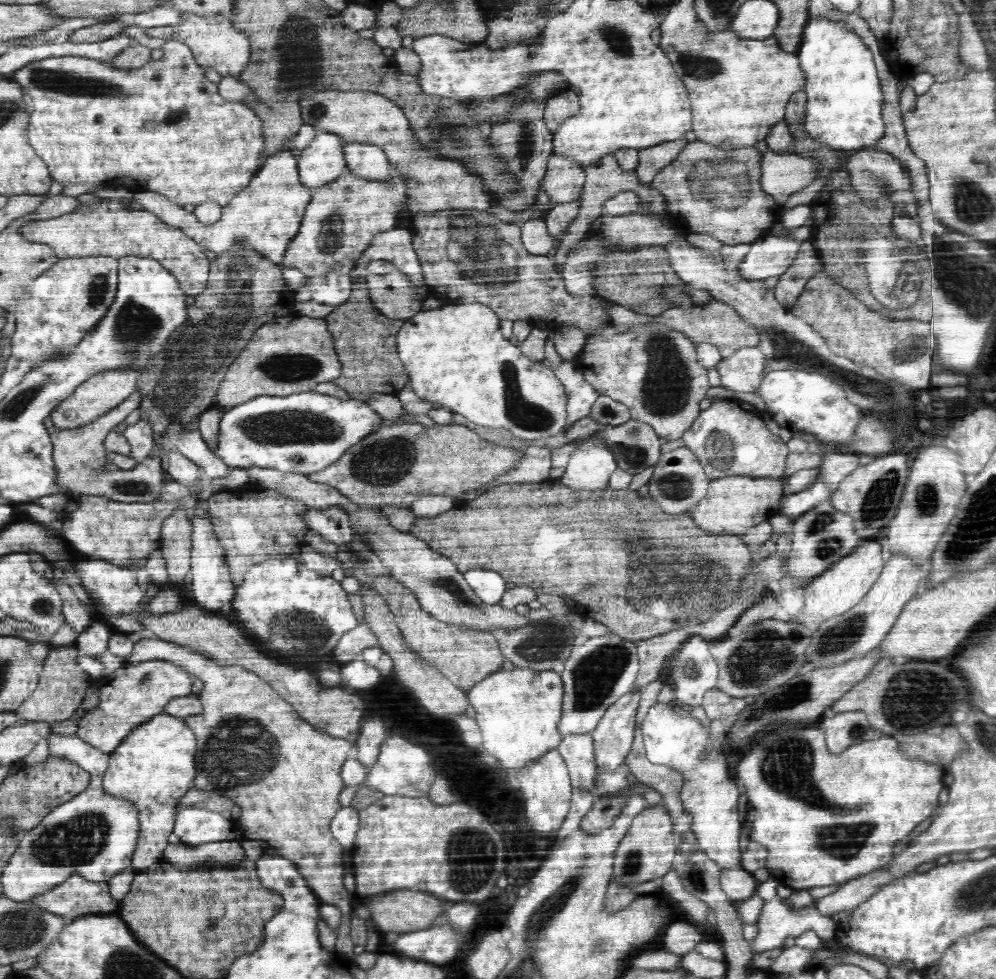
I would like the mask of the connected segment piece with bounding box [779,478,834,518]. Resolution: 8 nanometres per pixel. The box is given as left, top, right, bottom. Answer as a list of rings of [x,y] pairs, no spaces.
[[[818,478],[812,488],[797,492],[796,494],[785,495],[780,501],[779,512],[786,516],[795,518],[816,508],[822,501],[829,500],[829,496],[834,492],[826,483]]]

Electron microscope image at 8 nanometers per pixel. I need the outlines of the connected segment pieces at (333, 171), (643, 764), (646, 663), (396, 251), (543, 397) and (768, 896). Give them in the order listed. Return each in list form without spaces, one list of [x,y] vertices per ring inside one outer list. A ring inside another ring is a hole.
[[[319,130],[312,143],[297,156],[301,182],[313,190],[336,178],[347,168],[338,134]]]
[[[640,727],[636,728],[631,751],[626,755],[625,763],[637,778],[637,782],[662,795],[665,809],[673,819],[674,835],[692,831],[694,819],[685,810],[681,799],[682,775],[673,768],[654,764],[647,759]]]
[[[672,630],[646,640],[637,641],[637,657],[640,667],[632,690],[641,690],[649,682],[660,678],[662,666],[666,666],[671,655],[682,648],[682,644],[686,642],[688,636],[690,633],[686,630]]]
[[[399,227],[377,234],[372,245],[353,264],[351,278],[353,280],[364,279],[370,273],[367,269],[370,262],[388,260],[396,265],[398,271],[410,277],[410,281],[416,285],[416,295],[424,300],[429,292],[423,283],[421,266],[411,238],[410,230]]]
[[[481,302],[444,304],[436,310],[422,310],[403,322],[398,330],[397,352],[406,368],[412,388],[423,401],[441,404],[460,414],[469,425],[502,427],[524,440],[560,437],[564,431],[568,395],[554,372],[541,361],[527,358],[500,333],[501,318]]]
[[[770,876],[765,882],[758,885],[758,890],[755,892],[755,895],[758,895],[764,902],[757,920],[757,935],[751,941],[751,954],[760,954],[766,950],[782,947],[786,938],[790,938],[790,936],[796,938],[808,930],[813,930],[824,941],[834,938],[839,924],[832,917],[822,916],[815,904],[796,910],[796,907],[792,907],[792,903],[778,896],[777,886],[777,879]]]

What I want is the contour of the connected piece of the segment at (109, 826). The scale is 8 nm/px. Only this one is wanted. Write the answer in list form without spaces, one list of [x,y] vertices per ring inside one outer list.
[[[51,734],[49,752],[80,765],[91,775],[88,789],[51,810],[39,826],[20,840],[14,855],[1,872],[3,897],[16,902],[31,901],[53,890],[71,874],[90,878],[90,882],[110,880],[120,870],[130,868],[139,838],[138,809],[130,801],[118,800],[102,789],[109,753],[94,748],[77,736]]]

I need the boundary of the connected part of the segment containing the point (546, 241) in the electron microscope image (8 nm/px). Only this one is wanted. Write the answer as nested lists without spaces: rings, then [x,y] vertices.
[[[532,218],[521,225],[521,240],[530,254],[546,256],[553,247],[561,243],[560,237],[550,236],[545,219]]]

